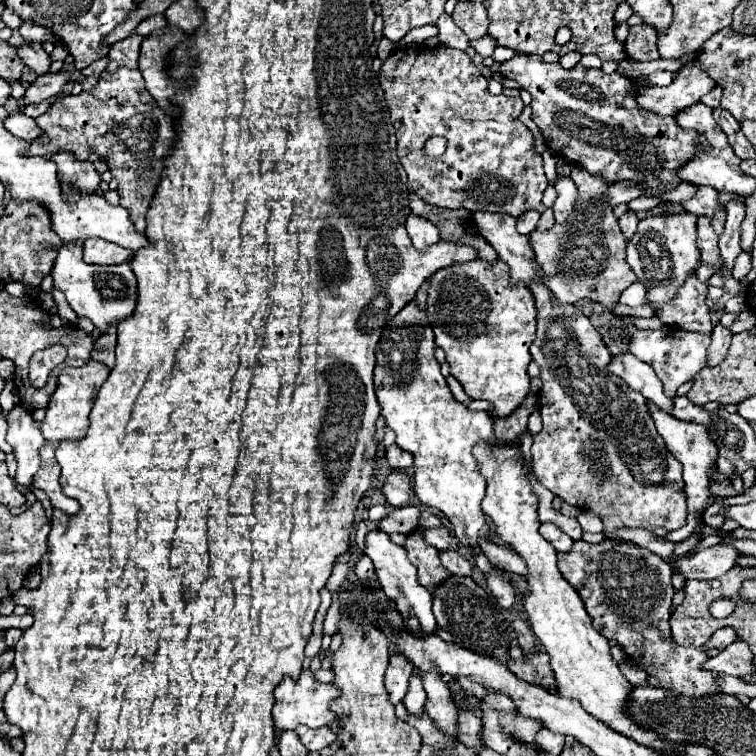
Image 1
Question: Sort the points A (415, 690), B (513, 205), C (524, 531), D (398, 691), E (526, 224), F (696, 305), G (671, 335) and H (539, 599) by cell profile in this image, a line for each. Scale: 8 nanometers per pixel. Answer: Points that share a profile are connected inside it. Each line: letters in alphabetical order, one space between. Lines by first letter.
A
B
C H
D
E
F
G

